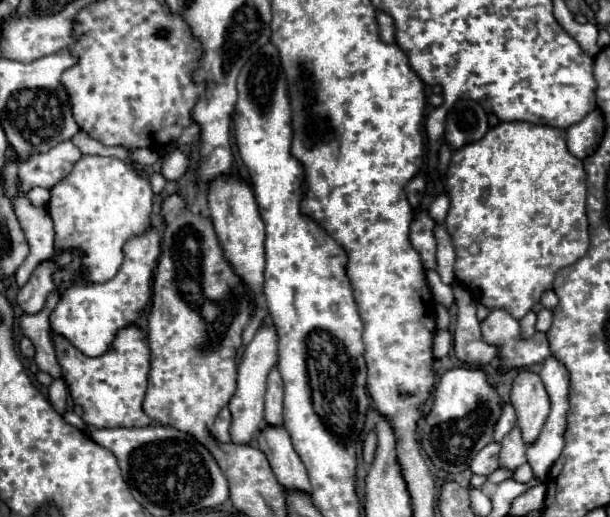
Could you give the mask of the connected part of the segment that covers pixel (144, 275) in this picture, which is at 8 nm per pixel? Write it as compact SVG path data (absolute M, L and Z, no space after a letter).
M149 229L147 233L133 237L125 243L125 261L119 269L119 273L99 285L73 285L65 291L65 295L59 299L55 311L51 313L49 321L53 331L65 335L81 353L89 357L103 355L111 341L115 339L115 333L125 327L127 323L133 323L139 315L139 311L145 307L145 303L151 297L151 279L153 269L159 259L159 233L155 229Z

